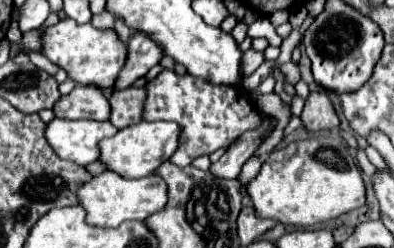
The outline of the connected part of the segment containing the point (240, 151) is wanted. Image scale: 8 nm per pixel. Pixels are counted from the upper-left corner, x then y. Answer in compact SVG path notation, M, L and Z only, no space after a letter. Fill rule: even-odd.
M262 113L262 125L258 127L258 131L254 133L246 133L246 137L242 137L242 141L236 141L234 145L228 147L228 151L222 155L222 159L218 159L216 163L212 163L210 173L216 179L236 179L242 165L254 155L254 151L260 145L260 137L266 133L268 129L268 121L266 115Z

